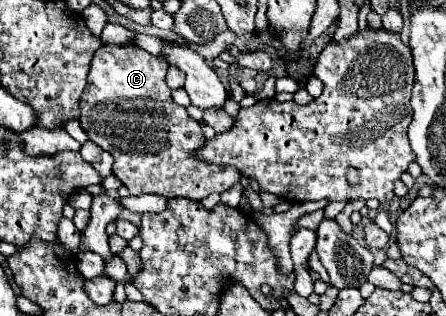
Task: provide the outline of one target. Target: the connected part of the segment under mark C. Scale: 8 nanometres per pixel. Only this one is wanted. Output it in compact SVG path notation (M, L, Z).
M102 45L90 63L88 83L80 99L80 125L86 129L92 143L102 147L114 157L112 173L128 187L130 195L154 193L166 199L186 197L202 201L210 193L224 193L240 181L240 171L232 165L200 163L194 153L204 145L206 137L202 127L188 117L186 109L176 105L170 97L170 89L164 81L168 63L162 57L154 57L136 45Z

